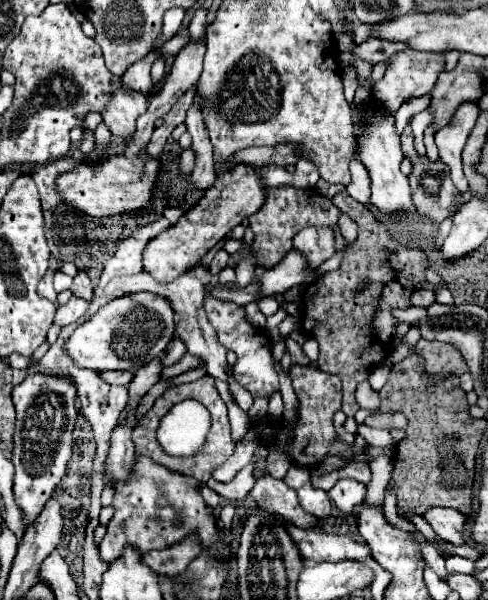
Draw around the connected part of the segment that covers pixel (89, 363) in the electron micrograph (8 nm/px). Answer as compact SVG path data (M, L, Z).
M139 291L129 293L119 299L109 301L85 323L81 323L65 343L65 353L81 369L109 371L109 369L129 369L137 371L155 357L159 357L173 339L173 307L169 299Z

